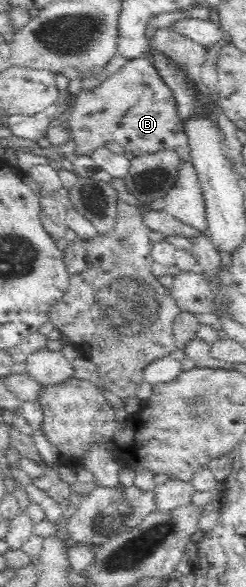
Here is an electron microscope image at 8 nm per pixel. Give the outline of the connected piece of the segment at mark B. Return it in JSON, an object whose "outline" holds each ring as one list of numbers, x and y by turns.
{"outline":[[146,55,130,59,116,74,102,78,96,88,90,91,83,89,69,99,71,135,76,144,74,158,90,156,94,150,112,142,134,156,188,145,177,98]]}

